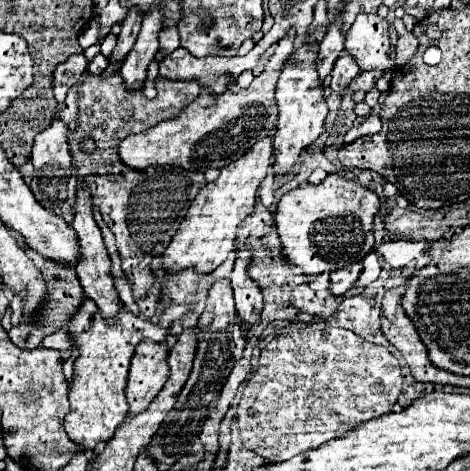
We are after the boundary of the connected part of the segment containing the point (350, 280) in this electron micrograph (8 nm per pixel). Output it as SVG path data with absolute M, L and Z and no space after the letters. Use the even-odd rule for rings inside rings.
M354 262L346 268L338 268L330 274L330 290L334 296L342 296L348 288L352 288L362 272L362 262Z

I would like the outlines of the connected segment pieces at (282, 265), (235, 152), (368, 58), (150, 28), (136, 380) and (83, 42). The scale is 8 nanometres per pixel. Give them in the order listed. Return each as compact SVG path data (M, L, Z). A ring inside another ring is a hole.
M254 254L256 260L256 282L264 292L264 310L260 324L266 326L274 320L302 320L312 322L316 316L308 312L300 312L290 306L290 294L298 284L312 282L316 276L292 274L286 260L274 260L274 254Z
M288 30L286 36L278 42L276 52L266 64L264 72L254 76L248 88L240 88L234 76L226 76L228 84L222 94L208 92L204 86L200 88L198 98L182 110L182 114L174 120L166 120L156 124L154 128L128 136L120 144L120 160L134 170L144 170L152 164L174 164L186 170L208 170L208 168L224 168L226 164L238 160L258 138L274 136L274 126L278 118L276 110L276 82L282 70L282 62L292 54L294 48L294 30Z
M358 14L354 26L346 32L344 52L352 54L362 70L394 68L388 58L390 22L378 14Z
M150 10L150 14L146 14L142 20L142 28L134 48L120 68L120 74L128 88L138 88L144 82L148 64L158 52L158 34L162 28L162 10Z
M150 342L140 344L132 356L126 398L128 398L128 414L126 418L134 418L134 414L142 414L146 406L150 406L152 398L162 390L168 380L168 346L166 342Z
M92 20L90 24L88 24L88 28L80 34L80 38L78 38L78 42L80 42L80 46L86 50L86 48L90 48L92 44L96 44L98 42L98 34L100 34L100 22L98 20Z

